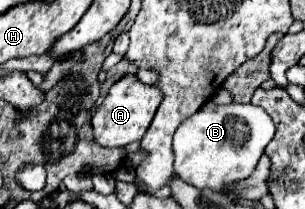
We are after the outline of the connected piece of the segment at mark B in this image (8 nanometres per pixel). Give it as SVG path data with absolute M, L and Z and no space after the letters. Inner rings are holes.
M208 102L200 112L192 114L174 134L174 170L176 174L200 188L220 192L238 180L244 180L256 168L264 148L274 138L272 118L254 104L214 104ZM248 142L248 146L244 146Z

